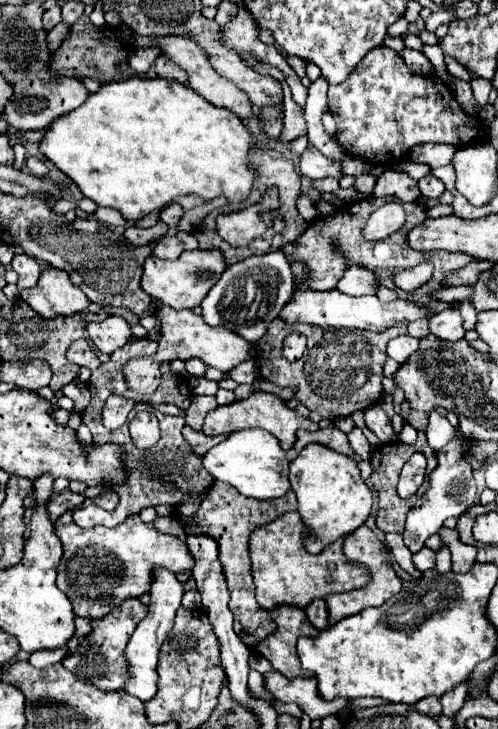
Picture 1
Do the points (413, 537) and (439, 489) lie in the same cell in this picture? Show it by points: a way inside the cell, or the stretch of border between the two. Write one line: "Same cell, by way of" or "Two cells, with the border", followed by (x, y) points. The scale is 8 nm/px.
Same cell, by way of (418, 520)

